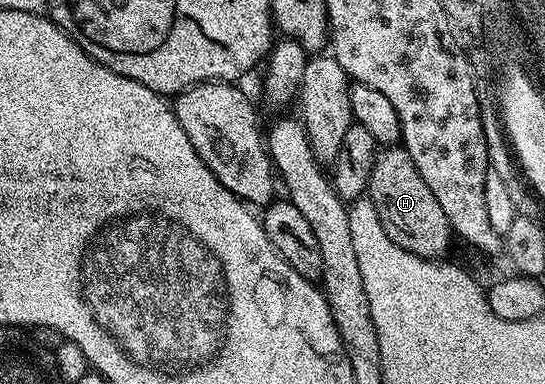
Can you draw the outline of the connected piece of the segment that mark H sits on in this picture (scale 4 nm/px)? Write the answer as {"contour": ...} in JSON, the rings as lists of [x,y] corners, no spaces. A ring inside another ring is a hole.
{"contour":[[[403,144],[389,145],[377,152],[367,196],[372,208],[378,211],[386,235],[390,235],[398,247],[429,259],[440,259],[447,254],[444,252],[454,242],[452,224],[446,219],[446,211],[442,211],[438,199],[434,199],[434,191],[426,187],[426,179],[418,175],[418,167],[414,167],[414,159],[410,159]]]}

